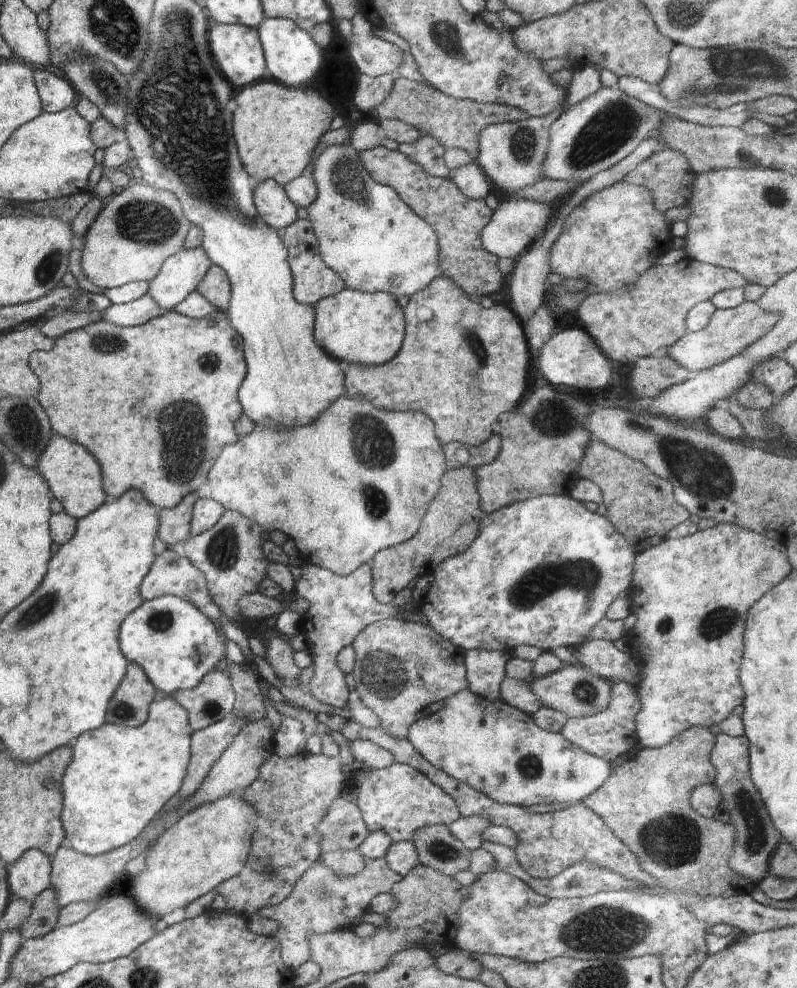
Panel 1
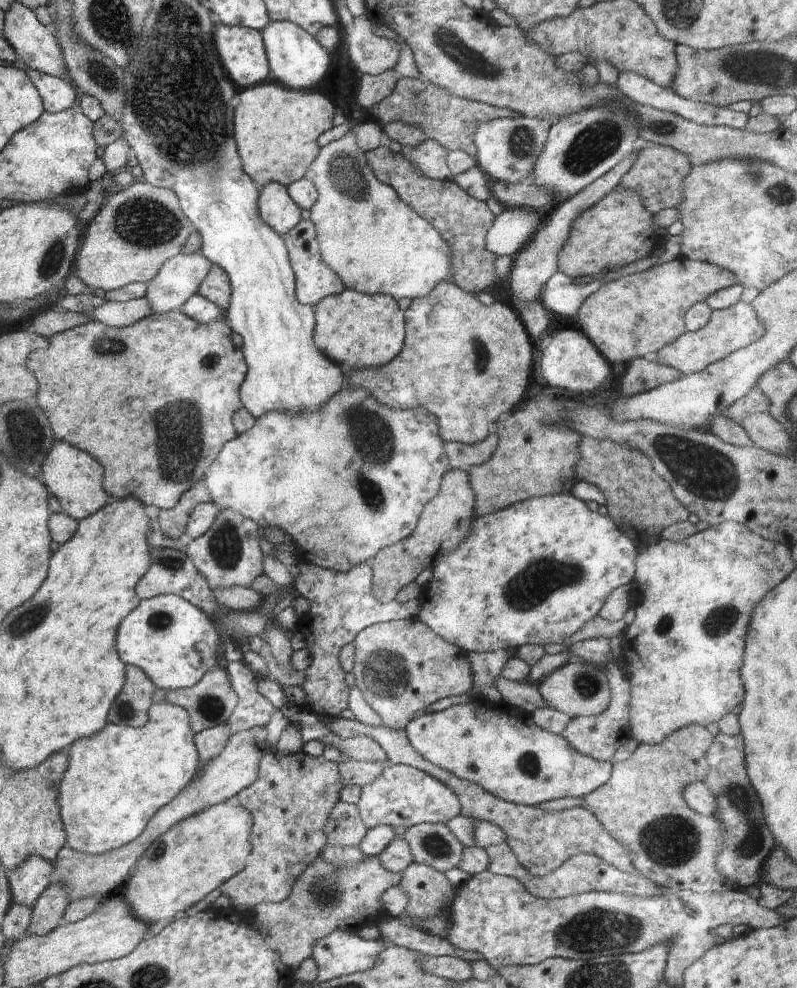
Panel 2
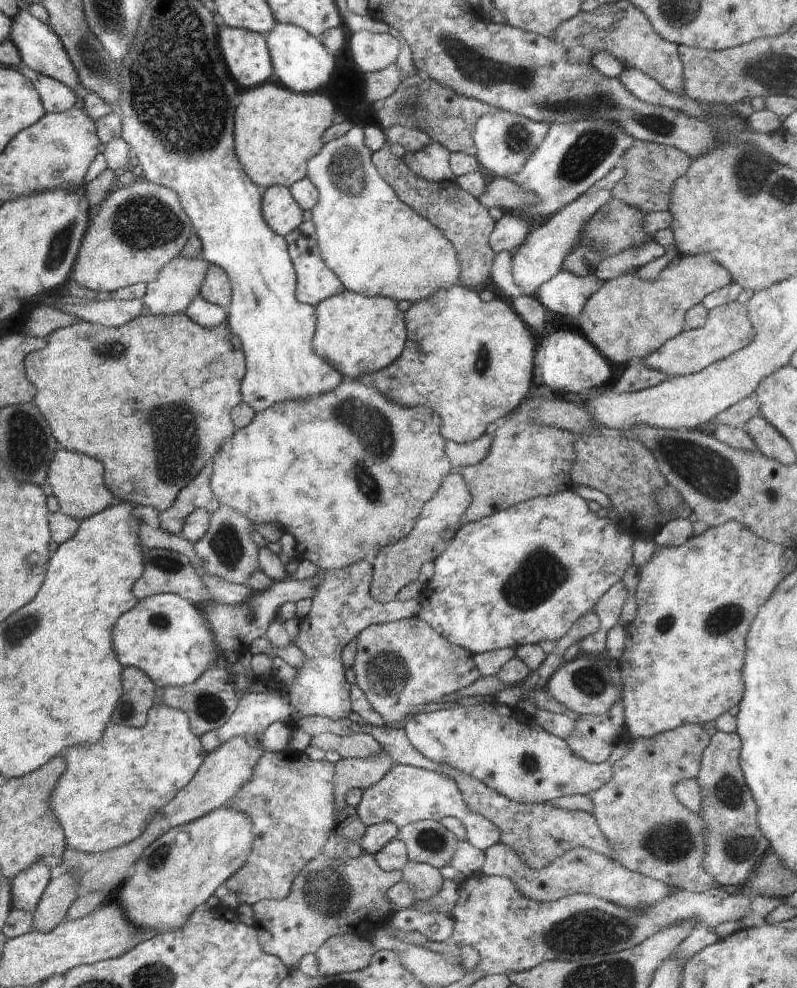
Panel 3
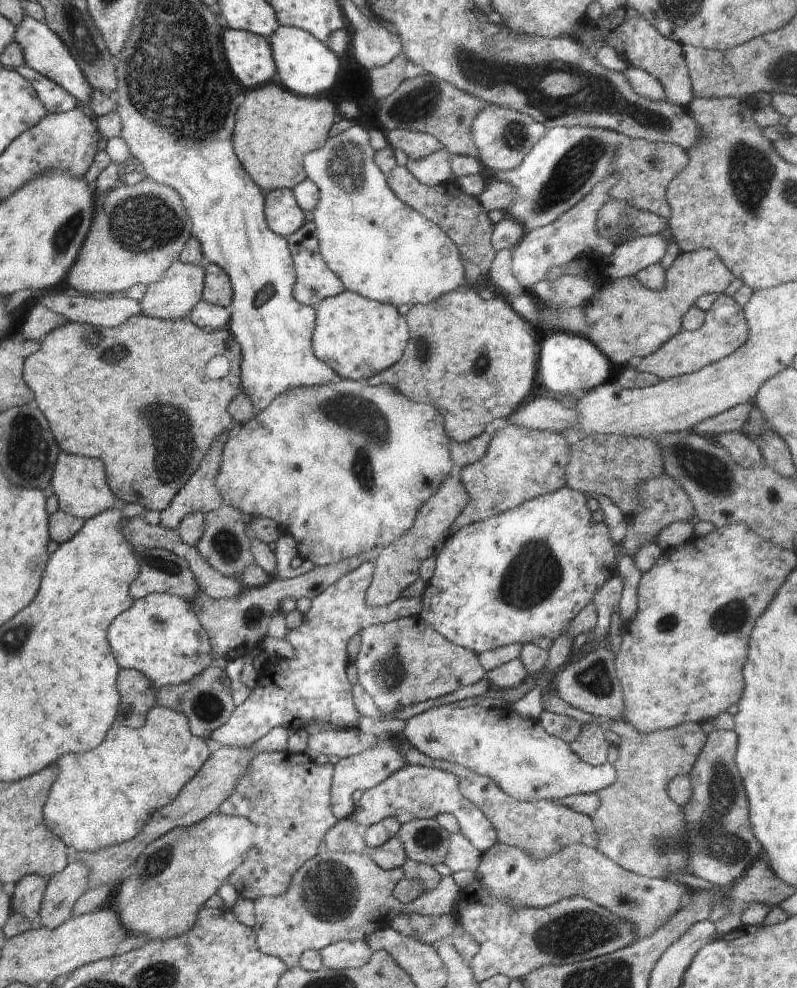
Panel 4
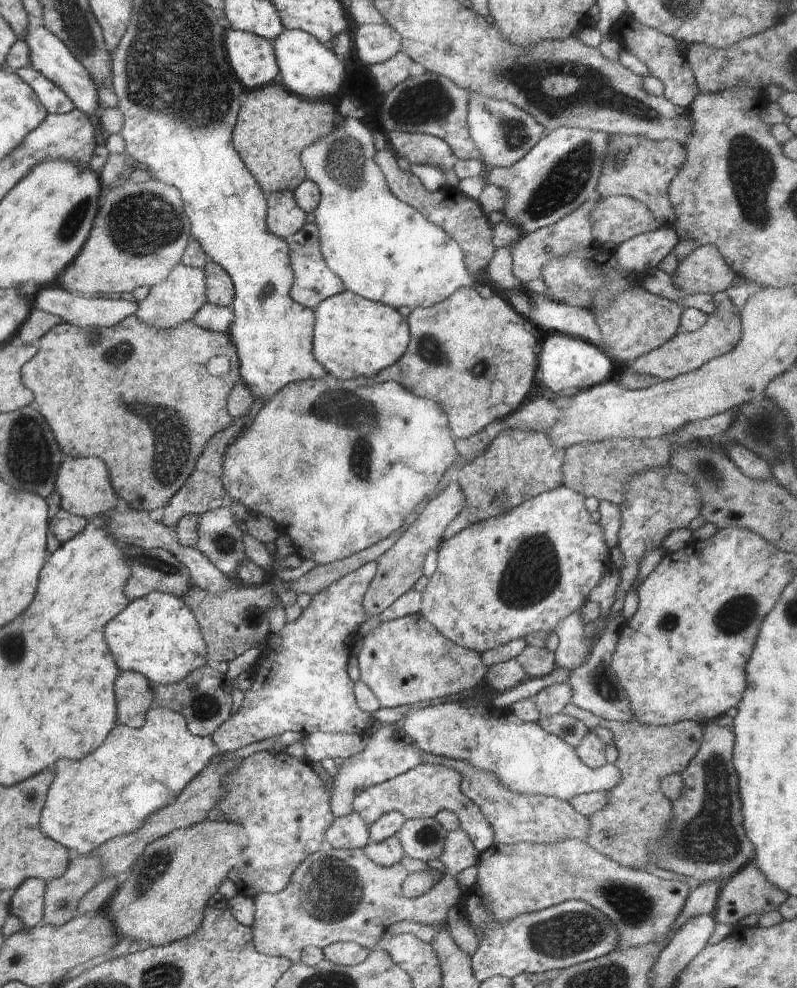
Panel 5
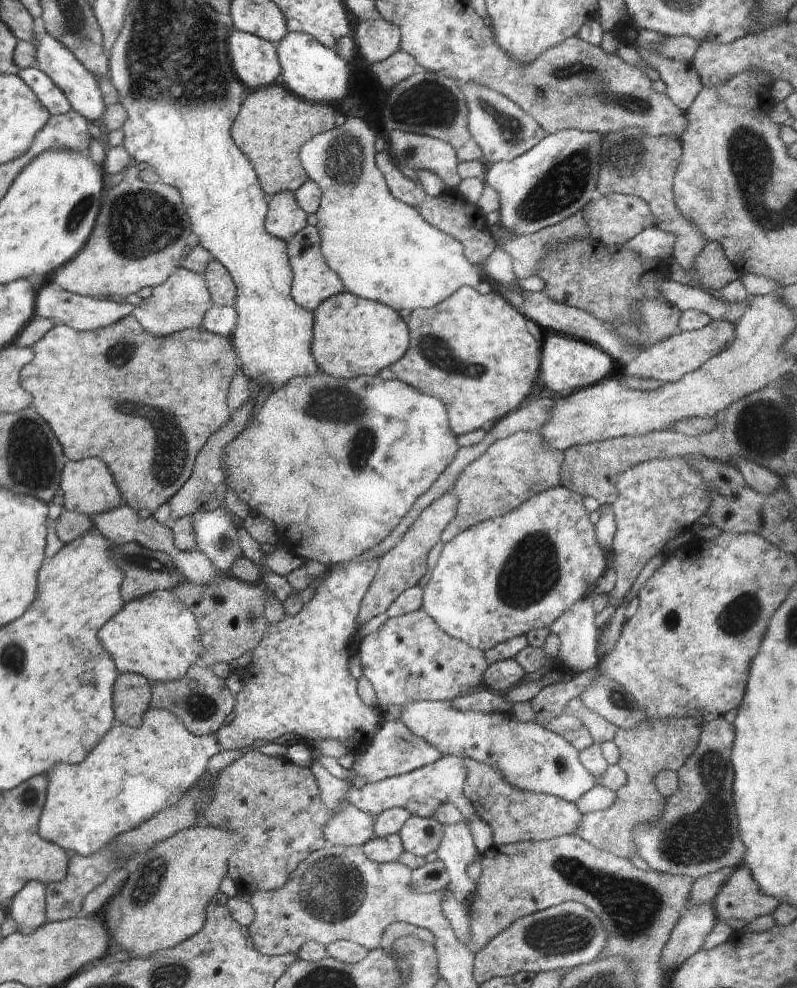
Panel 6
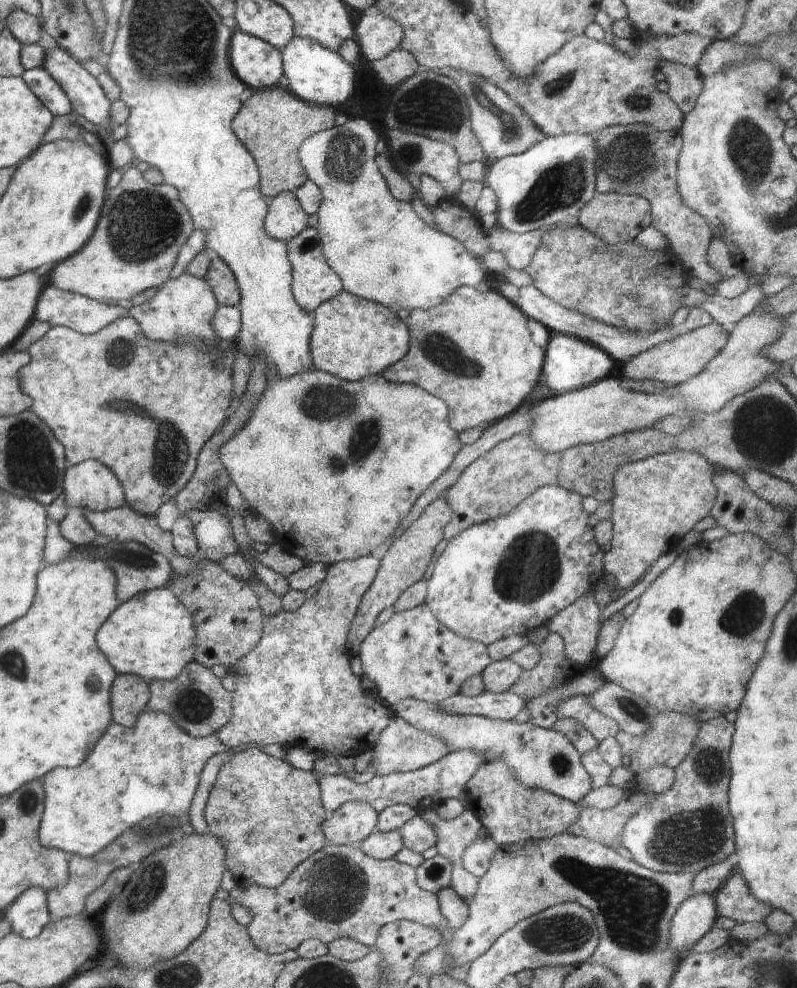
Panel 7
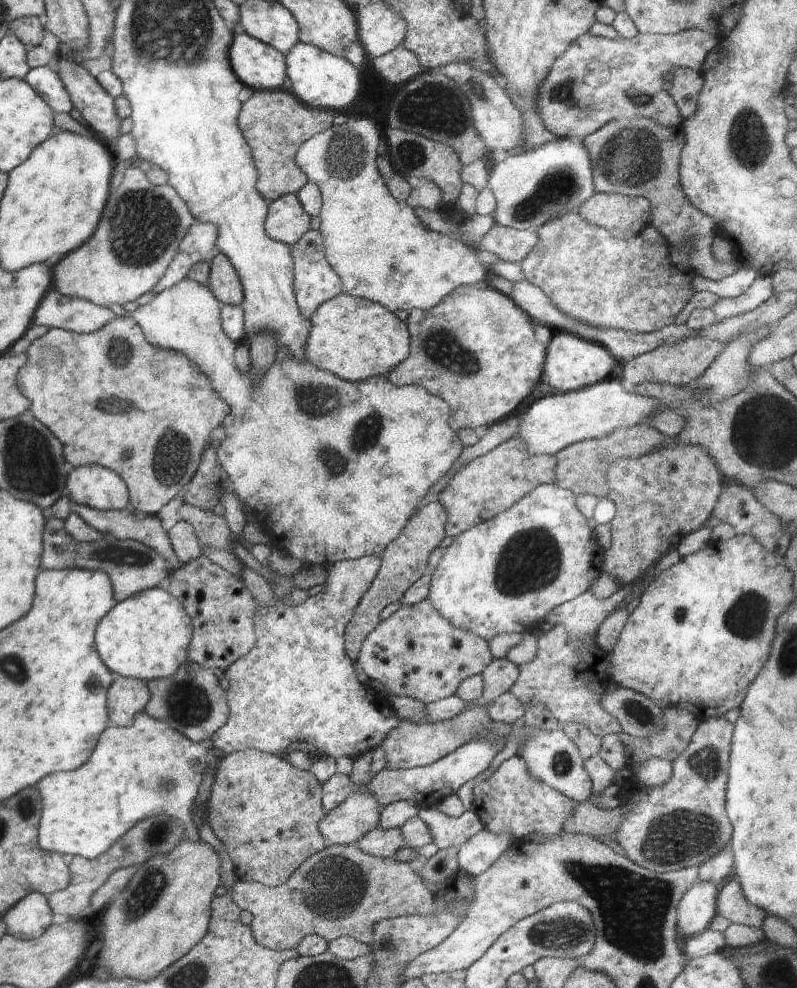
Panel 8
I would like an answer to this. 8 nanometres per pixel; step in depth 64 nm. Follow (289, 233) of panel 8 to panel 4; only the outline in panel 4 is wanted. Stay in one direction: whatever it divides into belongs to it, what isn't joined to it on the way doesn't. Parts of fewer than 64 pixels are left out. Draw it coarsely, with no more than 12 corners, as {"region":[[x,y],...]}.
{"region":[[292,190],[264,195],[272,232],[286,239],[304,224]]}

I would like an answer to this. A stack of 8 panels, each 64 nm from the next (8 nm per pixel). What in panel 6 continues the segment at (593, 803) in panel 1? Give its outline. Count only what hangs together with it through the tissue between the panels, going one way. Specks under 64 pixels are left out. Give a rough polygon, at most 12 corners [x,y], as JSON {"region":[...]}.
{"region":[[644,719],[613,741],[627,782],[574,835],[620,858],[666,806],[654,785],[700,742],[699,719]]}

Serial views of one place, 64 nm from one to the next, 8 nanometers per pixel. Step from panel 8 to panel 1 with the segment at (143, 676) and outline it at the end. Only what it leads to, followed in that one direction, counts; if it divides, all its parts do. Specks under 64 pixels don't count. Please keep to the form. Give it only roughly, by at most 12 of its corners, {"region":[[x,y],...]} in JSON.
{"region":[[174,595],[120,626],[122,656],[155,689],[194,688],[225,662],[223,634]]}

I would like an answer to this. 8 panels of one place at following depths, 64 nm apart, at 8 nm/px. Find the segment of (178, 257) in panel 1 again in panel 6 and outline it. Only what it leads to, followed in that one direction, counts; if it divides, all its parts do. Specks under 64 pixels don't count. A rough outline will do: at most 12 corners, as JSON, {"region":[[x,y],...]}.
{"region":[[180,266],[131,314],[148,334],[200,330],[205,274]]}

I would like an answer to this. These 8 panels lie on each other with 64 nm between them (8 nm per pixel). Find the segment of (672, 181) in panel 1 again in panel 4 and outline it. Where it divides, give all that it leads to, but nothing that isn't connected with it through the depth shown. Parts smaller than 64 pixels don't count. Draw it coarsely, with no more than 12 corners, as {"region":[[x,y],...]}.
{"region":[[626,137],[610,199],[669,219],[667,186],[686,168],[671,142]]}

